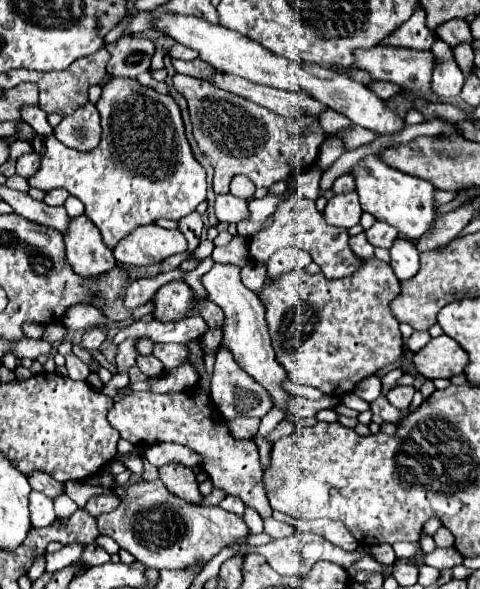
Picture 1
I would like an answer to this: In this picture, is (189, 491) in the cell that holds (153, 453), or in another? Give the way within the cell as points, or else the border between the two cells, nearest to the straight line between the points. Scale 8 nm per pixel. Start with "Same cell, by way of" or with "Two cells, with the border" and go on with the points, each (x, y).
Two cells, with the border (158, 468), (166, 465), (167, 462), (176, 462), (181, 463), (182, 465), (185, 465), (186, 467), (192, 469)

